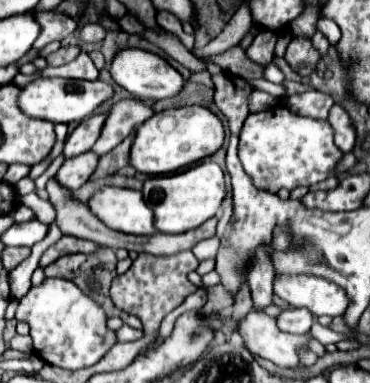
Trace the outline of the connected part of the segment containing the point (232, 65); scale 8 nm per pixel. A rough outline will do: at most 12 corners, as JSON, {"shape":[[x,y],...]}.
{"shape":[[240,46],[204,60],[240,78],[262,78],[262,66],[250,62]]}

